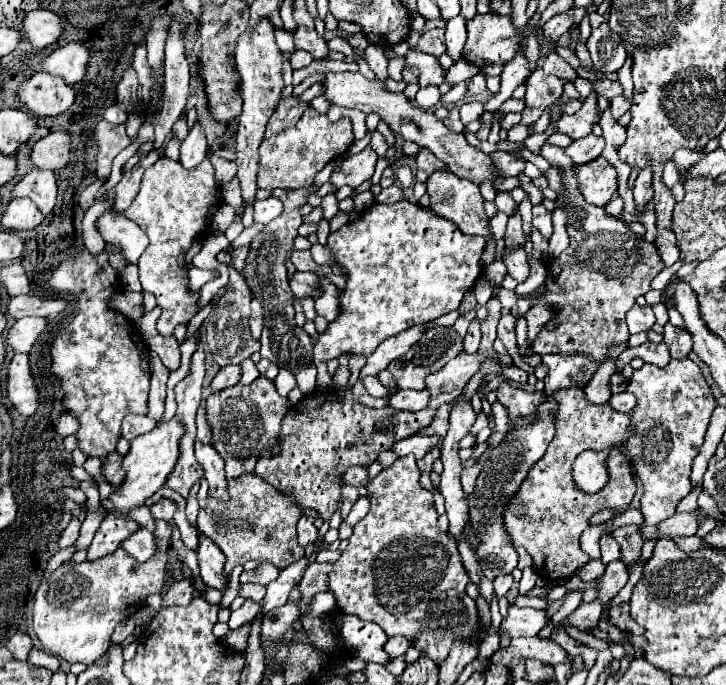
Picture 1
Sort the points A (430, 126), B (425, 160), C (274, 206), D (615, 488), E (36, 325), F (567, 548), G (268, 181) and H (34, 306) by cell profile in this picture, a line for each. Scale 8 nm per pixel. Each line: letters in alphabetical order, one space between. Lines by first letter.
A
B
C
D F
E
G
H

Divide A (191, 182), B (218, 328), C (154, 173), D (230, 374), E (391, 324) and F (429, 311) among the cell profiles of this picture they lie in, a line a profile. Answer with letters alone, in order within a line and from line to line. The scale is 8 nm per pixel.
A C
B
D
E F

